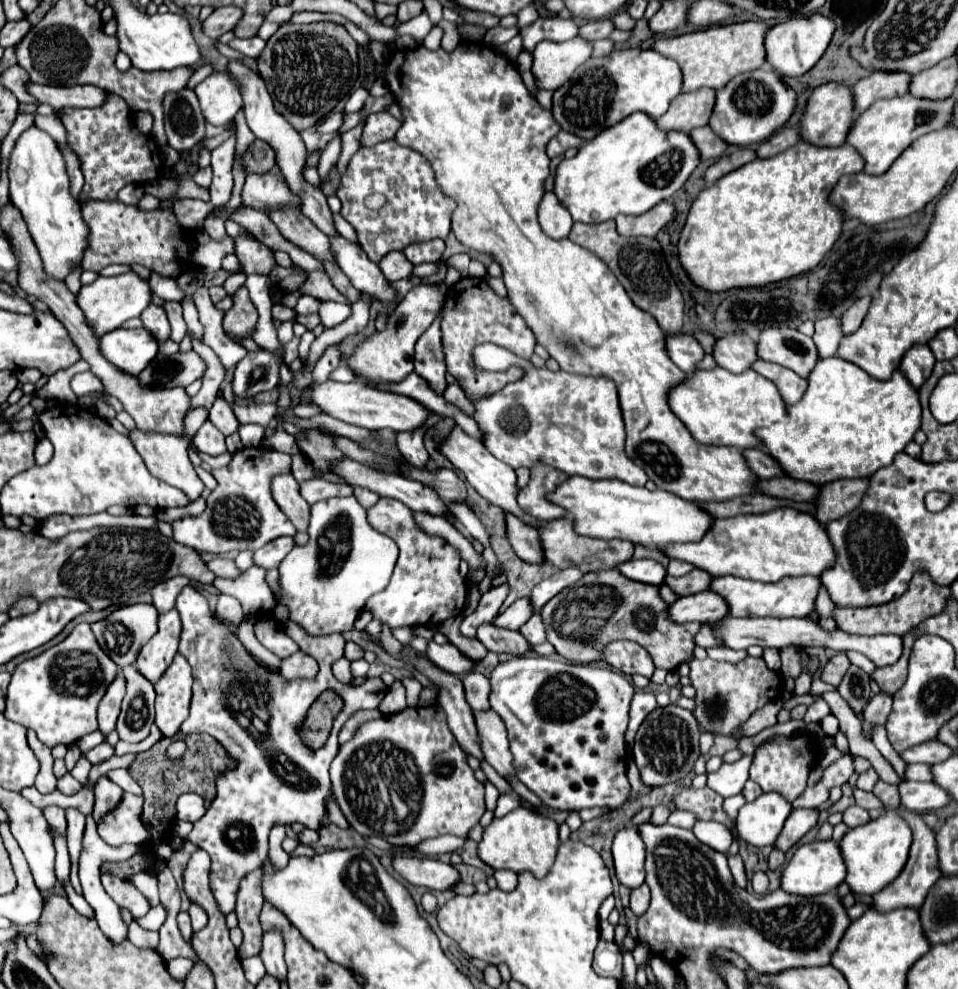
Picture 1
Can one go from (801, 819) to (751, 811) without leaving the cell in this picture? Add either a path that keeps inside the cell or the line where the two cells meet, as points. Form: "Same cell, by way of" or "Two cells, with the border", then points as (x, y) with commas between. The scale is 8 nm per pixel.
Two cells, with the border (773, 846), (793, 809)

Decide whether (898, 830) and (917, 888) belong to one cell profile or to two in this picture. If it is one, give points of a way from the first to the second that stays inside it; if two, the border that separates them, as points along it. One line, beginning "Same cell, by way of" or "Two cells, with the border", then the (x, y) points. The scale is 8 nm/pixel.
Two cells, with the border (888, 886), (888, 884), (896, 880), (905, 868), (913, 842), (912, 827), (908, 824), (907, 820), (904, 820), (897, 813), (896, 808)

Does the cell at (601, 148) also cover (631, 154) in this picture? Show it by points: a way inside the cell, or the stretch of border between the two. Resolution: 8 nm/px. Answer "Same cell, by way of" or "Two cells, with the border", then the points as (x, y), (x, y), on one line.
Same cell, by way of (616, 155)

